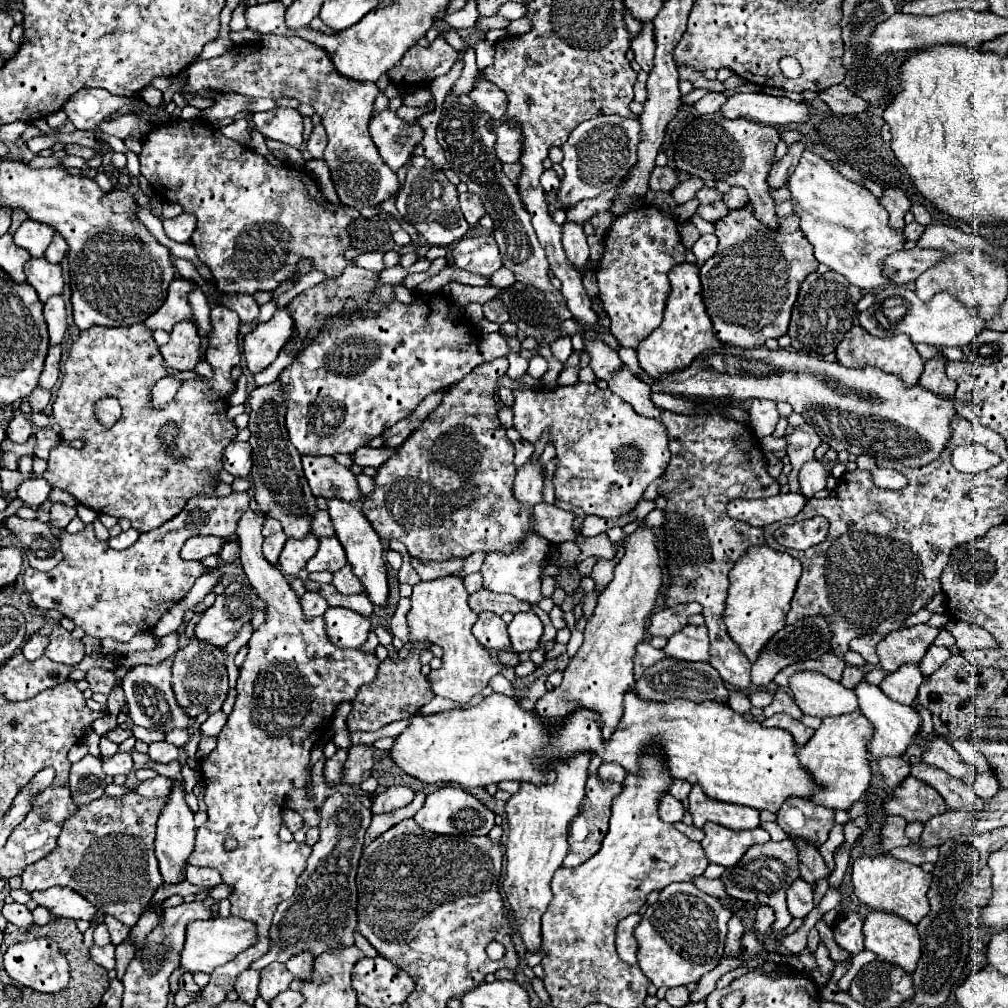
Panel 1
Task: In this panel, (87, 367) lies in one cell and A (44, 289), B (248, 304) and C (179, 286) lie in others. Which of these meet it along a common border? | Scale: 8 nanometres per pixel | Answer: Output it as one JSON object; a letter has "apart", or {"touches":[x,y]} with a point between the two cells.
{"A":"apart","B":{"touches":[232,310]},"C":{"touches":[146,328]}}

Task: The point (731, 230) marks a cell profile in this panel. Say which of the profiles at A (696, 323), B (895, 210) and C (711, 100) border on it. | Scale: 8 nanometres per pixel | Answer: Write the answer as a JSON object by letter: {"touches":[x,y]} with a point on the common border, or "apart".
{"A":{"touches":[705,307]},"B":"apart","C":"apart"}

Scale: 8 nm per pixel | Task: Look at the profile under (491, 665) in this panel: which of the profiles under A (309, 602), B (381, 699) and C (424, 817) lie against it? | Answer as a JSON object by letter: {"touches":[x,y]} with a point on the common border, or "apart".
{"A":"apart","B":{"touches":[430,686]},"C":"apart"}

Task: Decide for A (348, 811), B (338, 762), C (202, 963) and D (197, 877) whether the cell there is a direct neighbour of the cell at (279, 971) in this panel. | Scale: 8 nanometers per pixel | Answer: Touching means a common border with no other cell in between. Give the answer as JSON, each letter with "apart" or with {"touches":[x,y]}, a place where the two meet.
{"A":{"touches":[272,963]},"B":"apart","C":"apart","D":"apart"}

